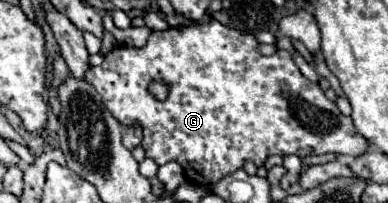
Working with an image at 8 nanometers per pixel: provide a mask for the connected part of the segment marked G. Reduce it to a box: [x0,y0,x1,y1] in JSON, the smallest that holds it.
[86,19,368,187]

